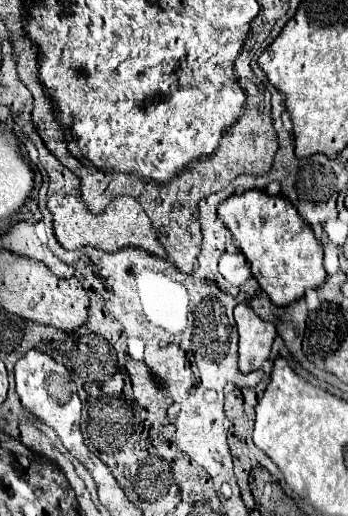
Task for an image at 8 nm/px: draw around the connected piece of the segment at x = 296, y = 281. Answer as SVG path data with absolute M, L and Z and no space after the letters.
M252 189L222 201L218 205L218 217L240 243L240 251L250 263L252 275L274 305L290 305L292 301L302 299L306 289L318 289L324 283L326 271L322 265L322 247L314 239L310 225L300 219L288 199L270 197L264 191Z

